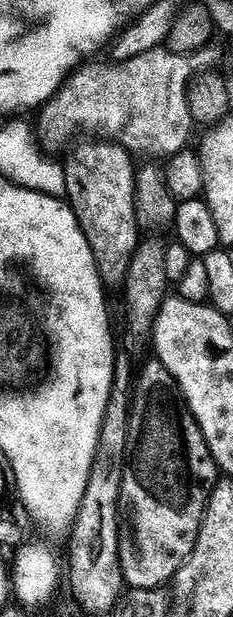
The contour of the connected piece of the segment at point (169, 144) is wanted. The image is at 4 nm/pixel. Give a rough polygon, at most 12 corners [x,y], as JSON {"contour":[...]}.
{"contour":[[159,46],[79,67],[41,109],[138,156],[190,140],[191,61]]}

